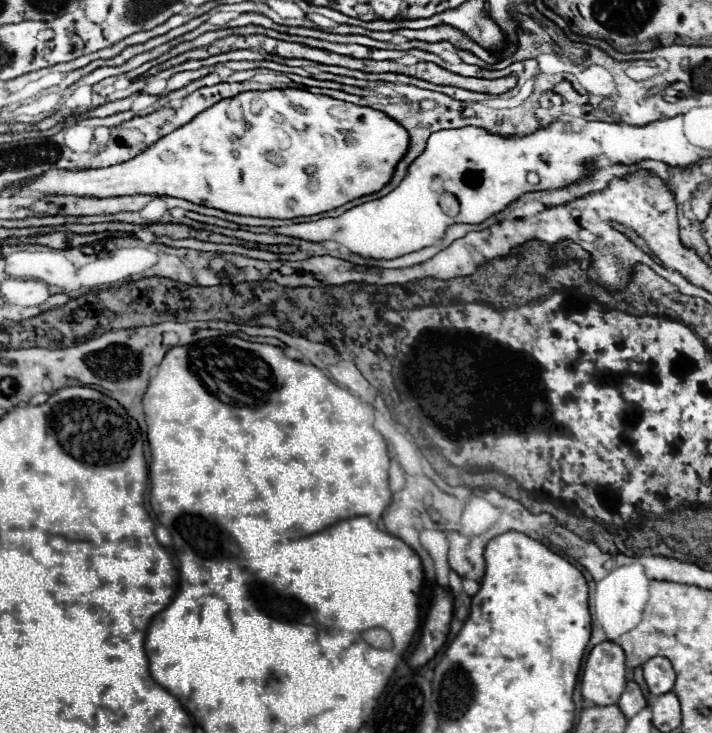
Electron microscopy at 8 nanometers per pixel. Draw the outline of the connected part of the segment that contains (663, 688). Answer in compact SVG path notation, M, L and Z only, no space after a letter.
M656 656L644 664L644 678L646 678L650 694L660 696L660 694L666 694L674 688L676 672L674 672L672 662L668 658Z

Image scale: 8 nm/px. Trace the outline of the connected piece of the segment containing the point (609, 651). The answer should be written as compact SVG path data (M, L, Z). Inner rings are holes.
M606 640L592 648L582 674L582 696L598 706L618 704L626 688L626 654Z

